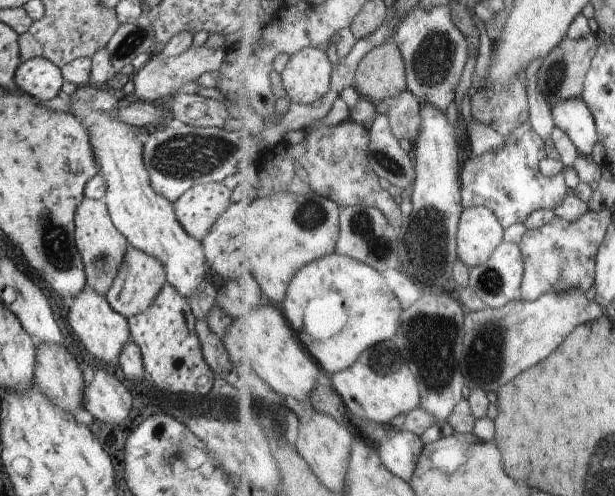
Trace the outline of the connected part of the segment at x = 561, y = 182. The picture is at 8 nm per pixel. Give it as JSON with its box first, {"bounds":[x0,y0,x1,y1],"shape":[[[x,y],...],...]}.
{"bounds":[463,121,570,227],"shape":[[[527,121],[508,135],[508,145],[504,149],[482,155],[474,153],[468,157],[463,168],[465,206],[491,207],[506,227],[515,223],[526,224],[530,216],[541,209],[557,210],[569,198],[570,185],[563,171],[550,177],[542,173],[542,161],[546,155],[545,137]]]}

